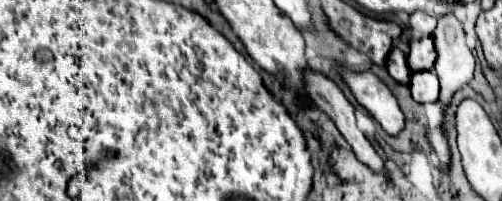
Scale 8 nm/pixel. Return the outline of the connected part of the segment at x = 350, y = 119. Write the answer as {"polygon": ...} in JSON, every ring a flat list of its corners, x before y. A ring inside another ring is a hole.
{"polygon":[[309,67,303,73,305,73,303,83,305,83,305,91,307,91,309,99,313,103,317,103,317,107,321,107,321,111,325,111,333,119,333,123,337,125,341,135,353,147,357,159,361,163,369,165,373,171,385,173,381,157,375,153,375,149,371,147,371,143,367,141,363,131,357,127,355,107,347,101,343,91,321,71,315,71]]}

